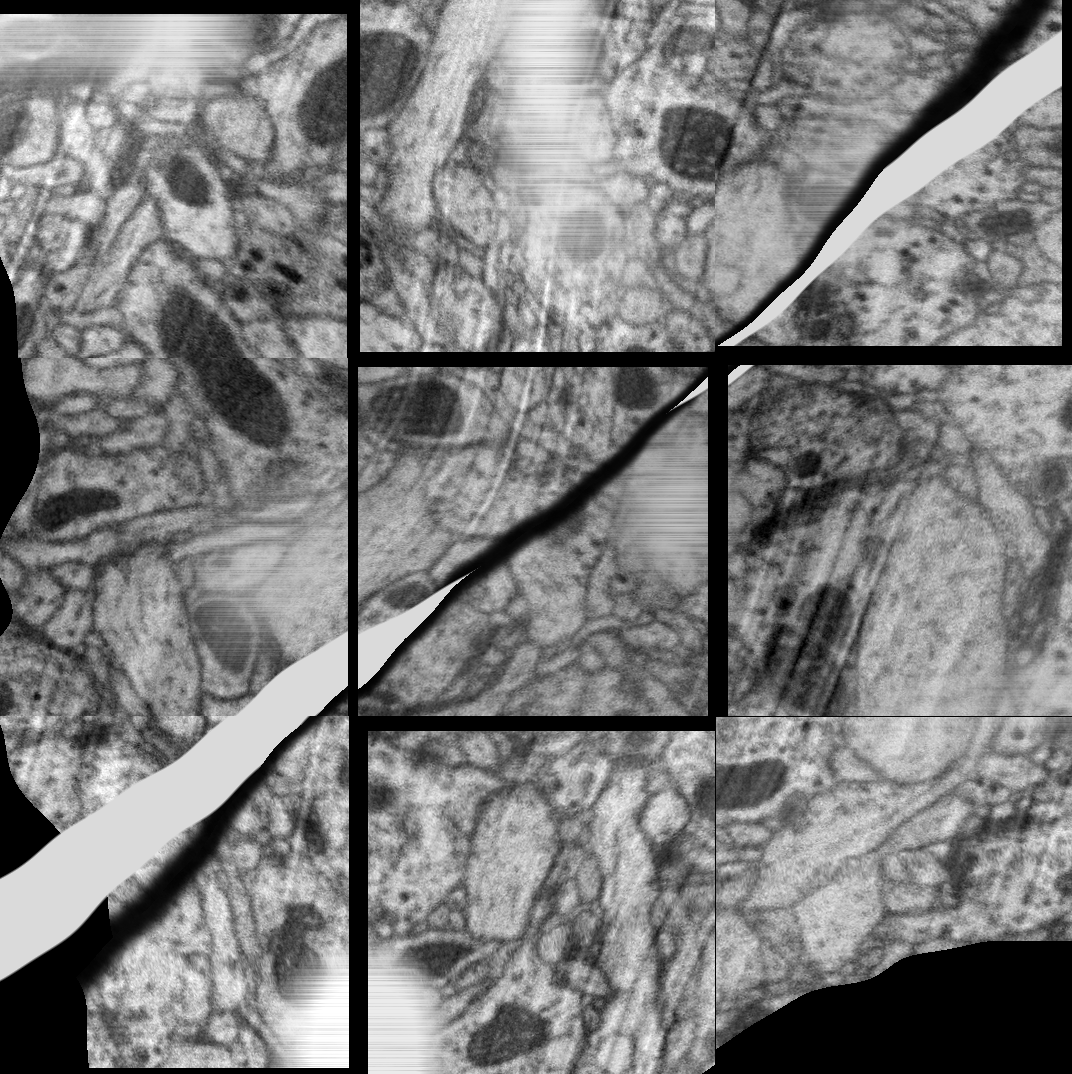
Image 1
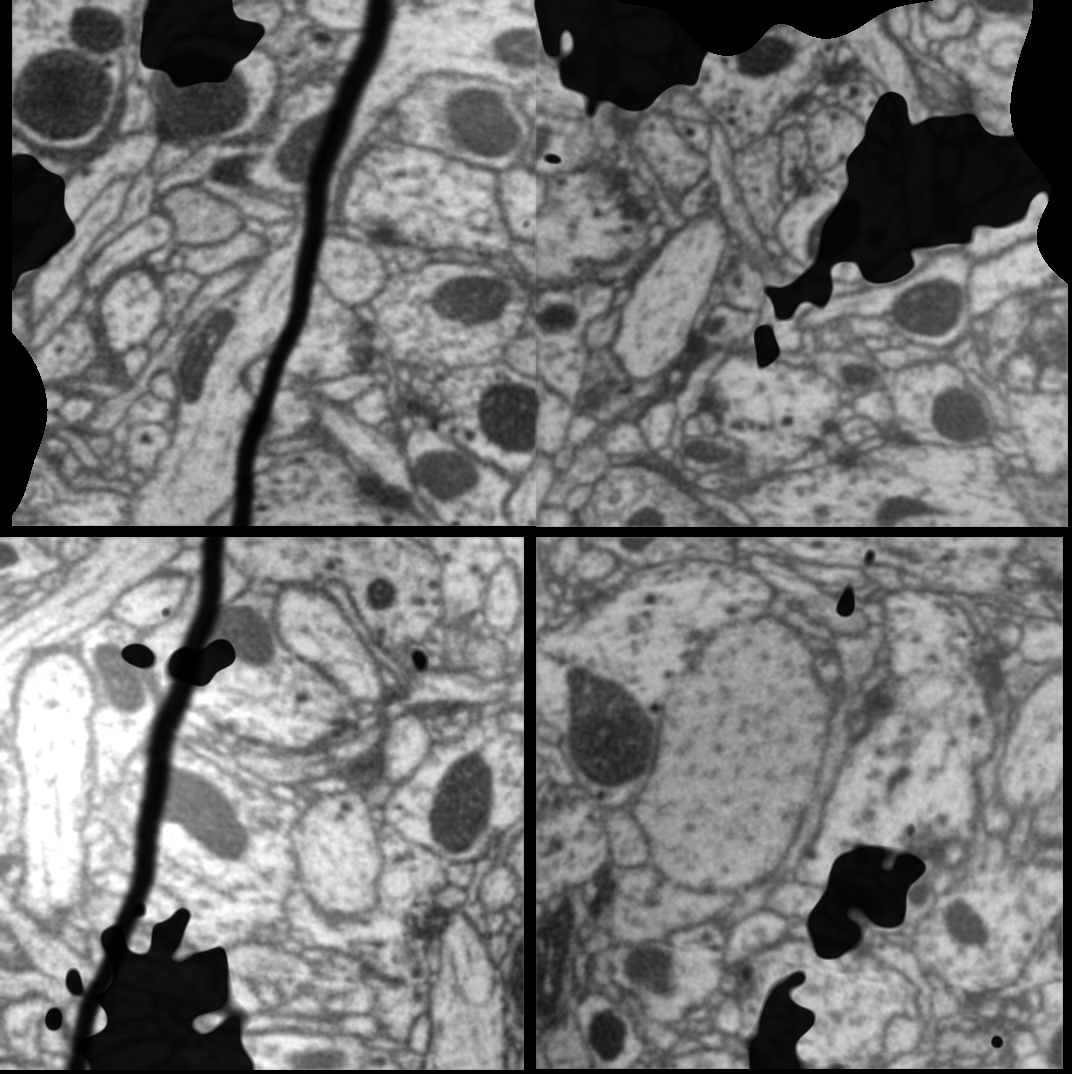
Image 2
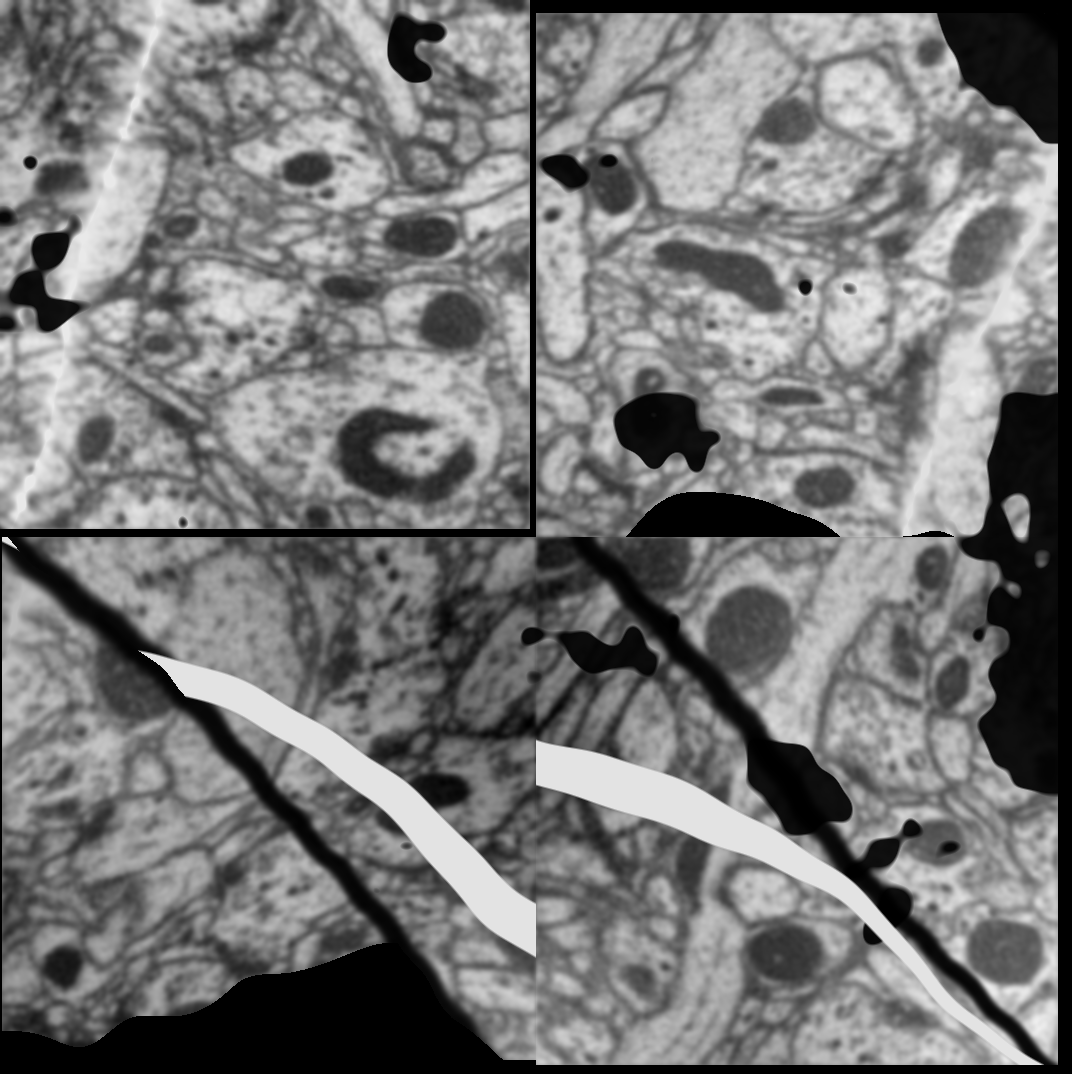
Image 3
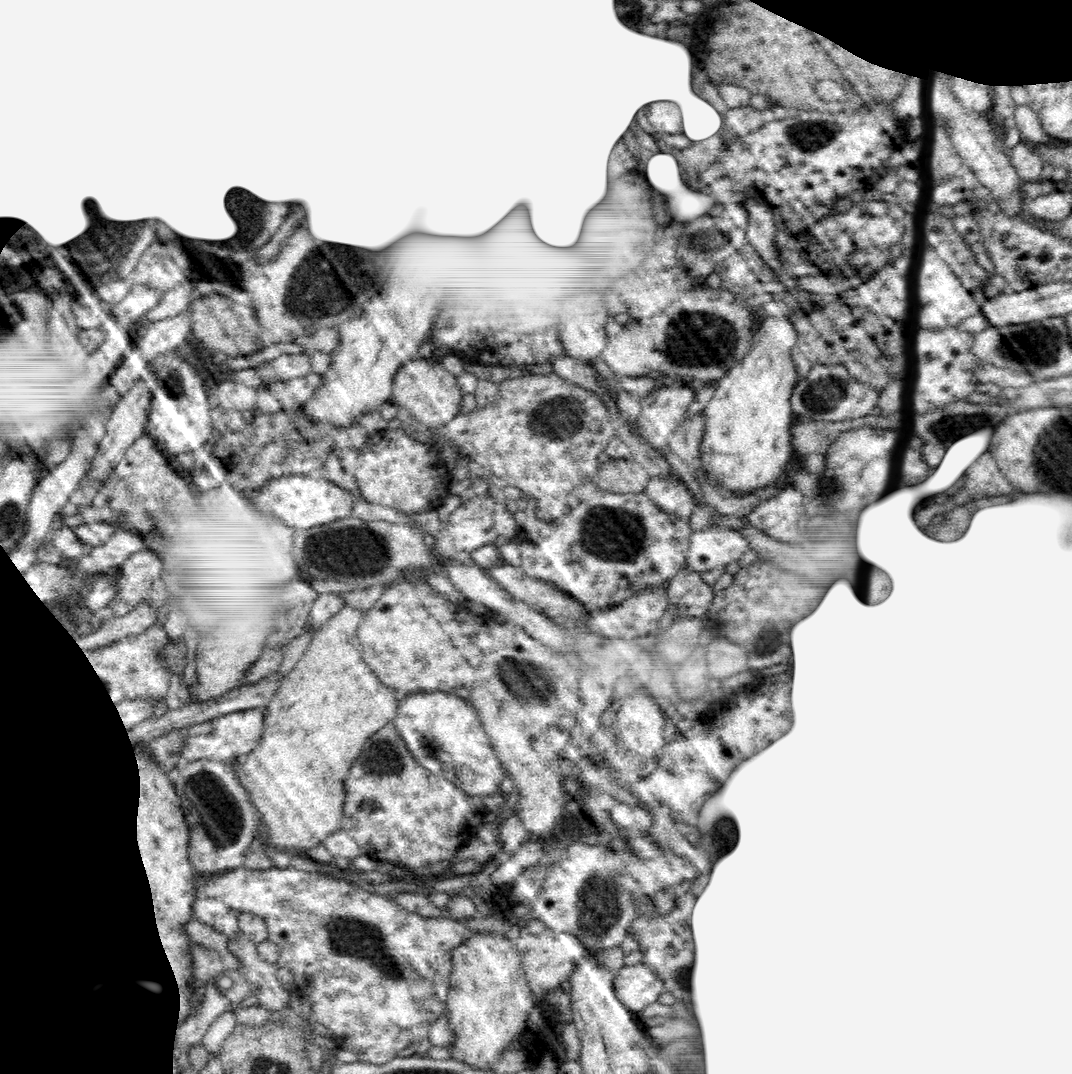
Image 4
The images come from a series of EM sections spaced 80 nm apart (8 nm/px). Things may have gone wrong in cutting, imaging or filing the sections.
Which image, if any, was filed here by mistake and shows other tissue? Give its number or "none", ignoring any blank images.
none

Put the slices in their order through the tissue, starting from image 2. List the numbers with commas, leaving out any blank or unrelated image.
2, 3, 4, 1

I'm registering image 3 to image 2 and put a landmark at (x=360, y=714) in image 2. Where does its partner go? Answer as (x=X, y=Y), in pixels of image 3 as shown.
(x=897, y=169)

